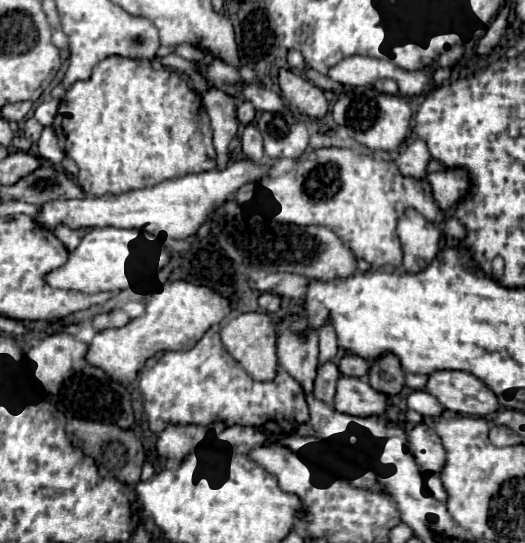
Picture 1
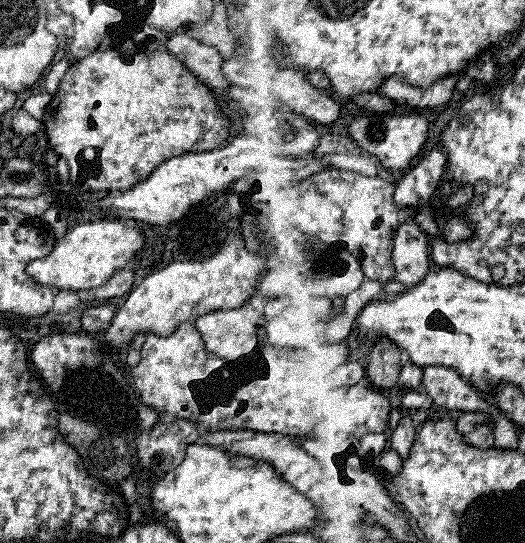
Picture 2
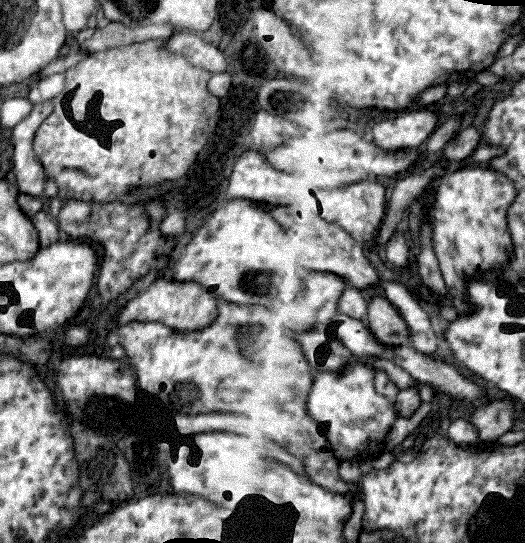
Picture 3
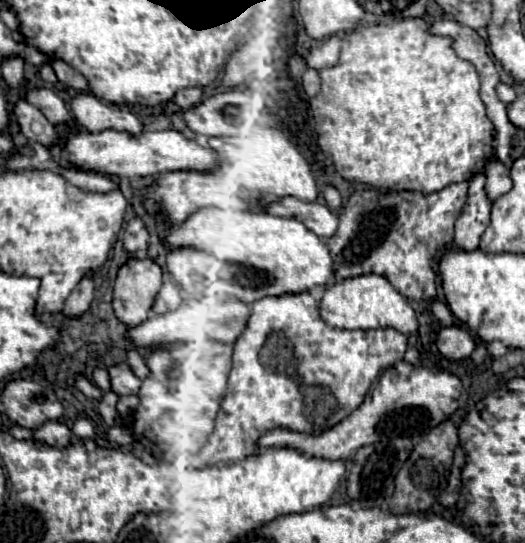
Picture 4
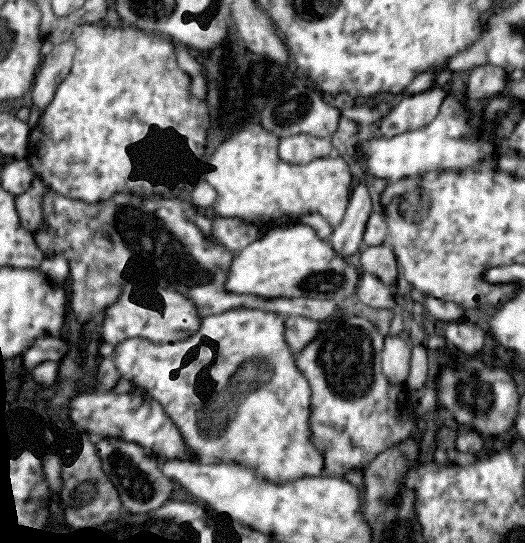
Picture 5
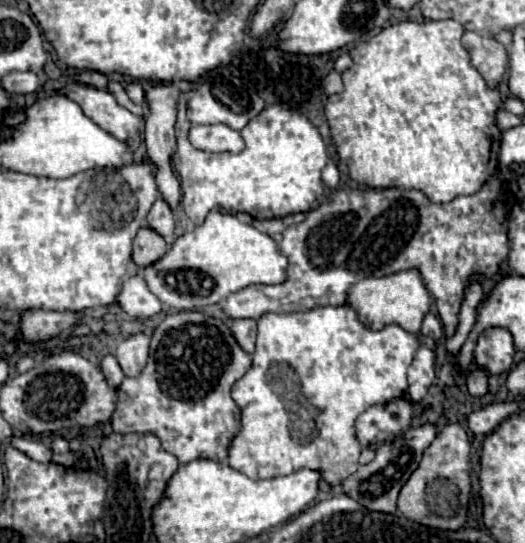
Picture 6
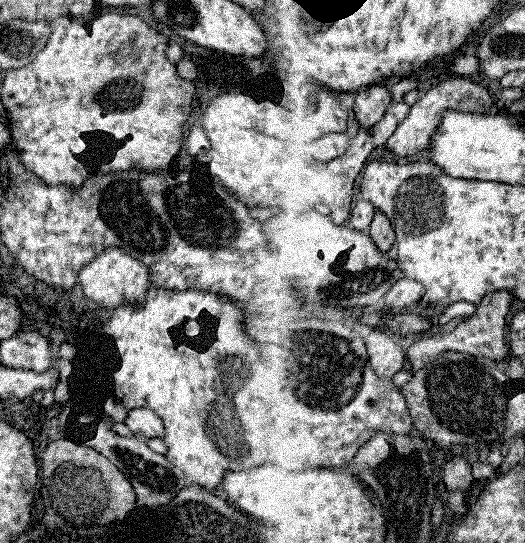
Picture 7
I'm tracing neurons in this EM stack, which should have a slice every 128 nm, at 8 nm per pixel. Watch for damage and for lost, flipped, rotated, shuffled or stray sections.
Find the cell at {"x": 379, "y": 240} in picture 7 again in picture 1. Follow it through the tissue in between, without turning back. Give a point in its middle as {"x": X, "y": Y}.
{"x": 386, "y": 373}

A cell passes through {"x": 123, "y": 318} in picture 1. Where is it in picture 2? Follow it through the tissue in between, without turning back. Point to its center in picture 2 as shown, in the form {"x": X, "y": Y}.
{"x": 95, "y": 318}

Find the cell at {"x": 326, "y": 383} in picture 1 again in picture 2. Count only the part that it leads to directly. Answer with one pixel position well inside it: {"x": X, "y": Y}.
{"x": 280, "y": 397}

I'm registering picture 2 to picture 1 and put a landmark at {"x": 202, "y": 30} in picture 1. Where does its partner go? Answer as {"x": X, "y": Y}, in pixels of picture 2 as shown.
{"x": 200, "y": 17}

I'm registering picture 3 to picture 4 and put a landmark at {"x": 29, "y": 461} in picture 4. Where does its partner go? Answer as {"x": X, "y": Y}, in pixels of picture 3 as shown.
{"x": 491, "y": 467}

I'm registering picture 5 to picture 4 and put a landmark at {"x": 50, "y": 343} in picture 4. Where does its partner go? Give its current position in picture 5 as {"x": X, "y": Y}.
{"x": 456, "y": 331}

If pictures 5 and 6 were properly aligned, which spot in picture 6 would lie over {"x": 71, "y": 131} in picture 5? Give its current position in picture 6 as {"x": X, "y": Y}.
{"x": 455, "y": 133}

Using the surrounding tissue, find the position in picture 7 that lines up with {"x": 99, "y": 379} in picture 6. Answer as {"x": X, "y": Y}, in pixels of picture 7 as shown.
{"x": 425, "y": 383}

